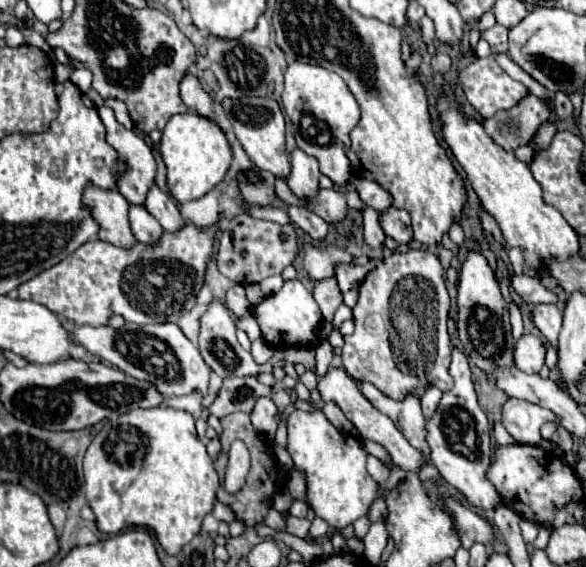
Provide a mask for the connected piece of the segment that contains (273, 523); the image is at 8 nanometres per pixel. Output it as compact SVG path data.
M271 509L265 517L265 525L269 525L275 531L285 531L285 517L281 513L277 513L275 509Z

